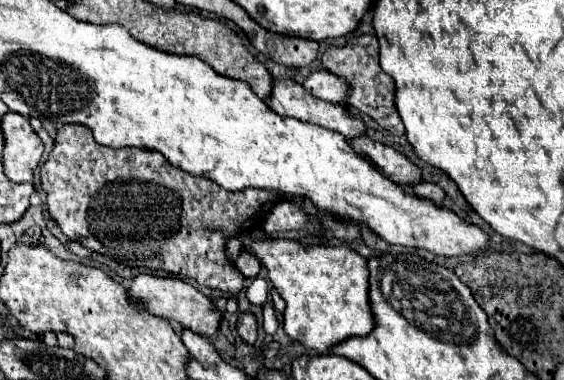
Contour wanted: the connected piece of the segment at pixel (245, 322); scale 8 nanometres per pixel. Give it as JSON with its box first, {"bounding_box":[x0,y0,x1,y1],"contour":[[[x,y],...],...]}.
{"bounding_box":[236,312,258,344],"contour":[[[246,312],[246,316],[238,316],[236,328],[238,328],[240,338],[242,338],[246,344],[254,344],[254,342],[256,342],[258,322],[256,322],[256,318],[252,316],[252,312]]]}

